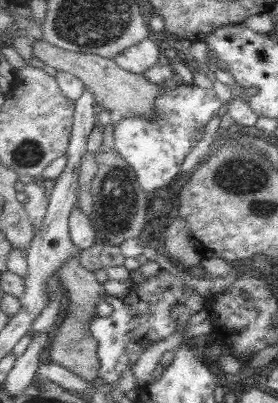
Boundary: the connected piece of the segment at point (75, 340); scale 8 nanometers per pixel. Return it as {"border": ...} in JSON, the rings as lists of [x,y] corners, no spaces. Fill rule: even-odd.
{"border":[[[80,255],[73,256],[64,266],[61,266],[57,270],[56,277],[60,280],[60,284],[67,289],[64,294],[67,296],[68,306],[66,307],[64,321],[58,330],[53,331],[51,336],[50,360],[70,369],[83,379],[93,381],[99,375],[101,360],[99,360],[98,354],[99,340],[92,336],[90,322],[98,316],[95,305],[104,301],[105,289],[95,277],[94,272],[85,269]]]}

